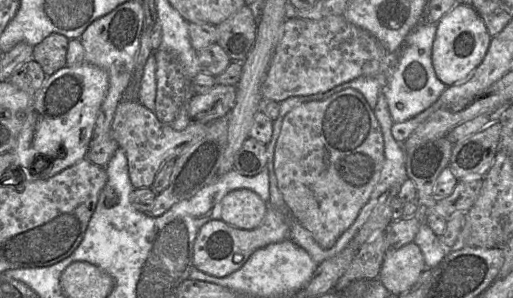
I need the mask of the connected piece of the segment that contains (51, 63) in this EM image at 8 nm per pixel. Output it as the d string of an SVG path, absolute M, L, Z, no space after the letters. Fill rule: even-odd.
M52 33L33 46L32 60L40 65L46 77L66 67L68 42L64 35Z

